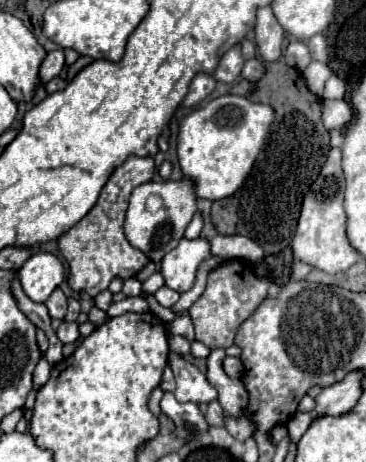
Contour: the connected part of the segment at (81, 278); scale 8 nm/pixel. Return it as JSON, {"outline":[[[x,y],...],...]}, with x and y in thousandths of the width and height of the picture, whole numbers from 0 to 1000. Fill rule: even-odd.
{"outline":[[[355,335],[295,387],[284,400],[262,444],[246,461],[219,474],[186,504],[158,517],[158,539],[191,574],[186,617],[202,630],[235,630],[246,643],[262,643],[273,630],[295,626],[306,604],[355,604],[366,600],[410,561],[388,543],[372,543],[339,513],[339,465],[350,448],[355,418],[388,400],[415,392],[426,374],[426,357],[415,340],[372,340]]]}

